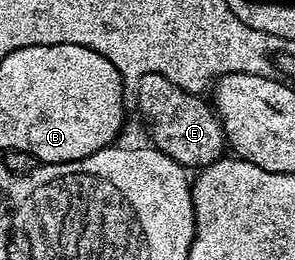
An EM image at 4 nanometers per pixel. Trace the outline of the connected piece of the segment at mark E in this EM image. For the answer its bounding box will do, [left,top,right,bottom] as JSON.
[136,74,228,168]

